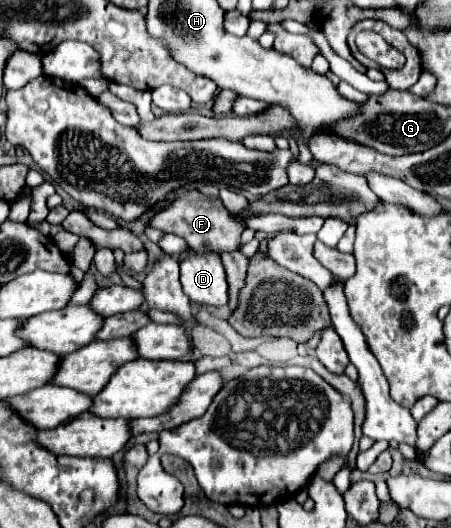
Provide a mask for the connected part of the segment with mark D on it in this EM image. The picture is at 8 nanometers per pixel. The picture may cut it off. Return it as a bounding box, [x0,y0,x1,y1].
[181,251,227,305]

